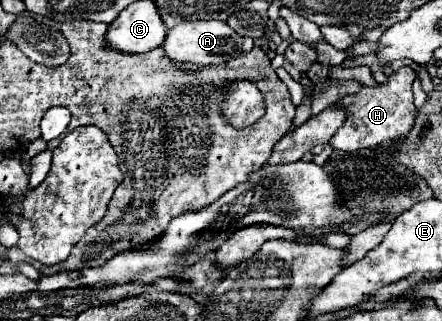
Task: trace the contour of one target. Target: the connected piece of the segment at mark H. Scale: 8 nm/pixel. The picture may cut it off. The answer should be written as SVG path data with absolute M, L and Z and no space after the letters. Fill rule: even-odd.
M401 67L383 85L363 87L359 93L341 99L341 105L347 105L349 115L347 121L331 139L335 149L355 151L363 147L377 147L391 139L407 135L411 125L415 123L415 105L413 105L413 91L411 91L413 79L415 79L415 71L411 67Z

